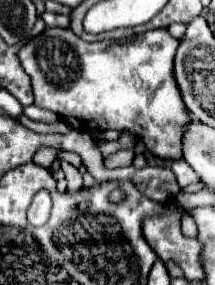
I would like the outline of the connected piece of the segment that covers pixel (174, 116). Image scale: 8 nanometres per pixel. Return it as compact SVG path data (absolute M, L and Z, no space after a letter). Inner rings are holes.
M47 27L41 35L29 39L19 49L19 61L23 71L31 77L31 87L35 93L37 107L57 113L71 127L75 127L77 123L77 127L81 129L91 129L91 127L115 129L115 131L133 129L153 155L173 161L171 171L175 173L179 187L185 189L187 185L197 183L199 177L181 155L181 129L191 119L185 113L181 93L177 89L177 83L173 81L173 57L175 57L177 45L179 45L179 39L171 37L167 29L149 31L141 37L136 35L132 39L115 41L115 43L111 41L87 43L87 41L81 41L71 29Z

